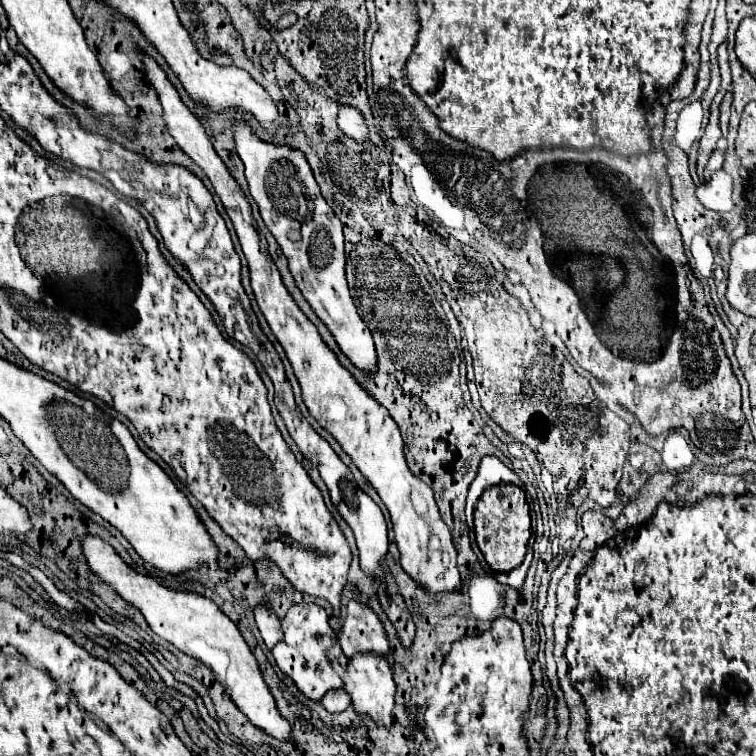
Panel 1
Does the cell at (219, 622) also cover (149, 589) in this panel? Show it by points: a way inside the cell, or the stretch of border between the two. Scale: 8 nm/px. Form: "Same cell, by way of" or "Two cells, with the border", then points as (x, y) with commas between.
Same cell, by way of (195, 625)

